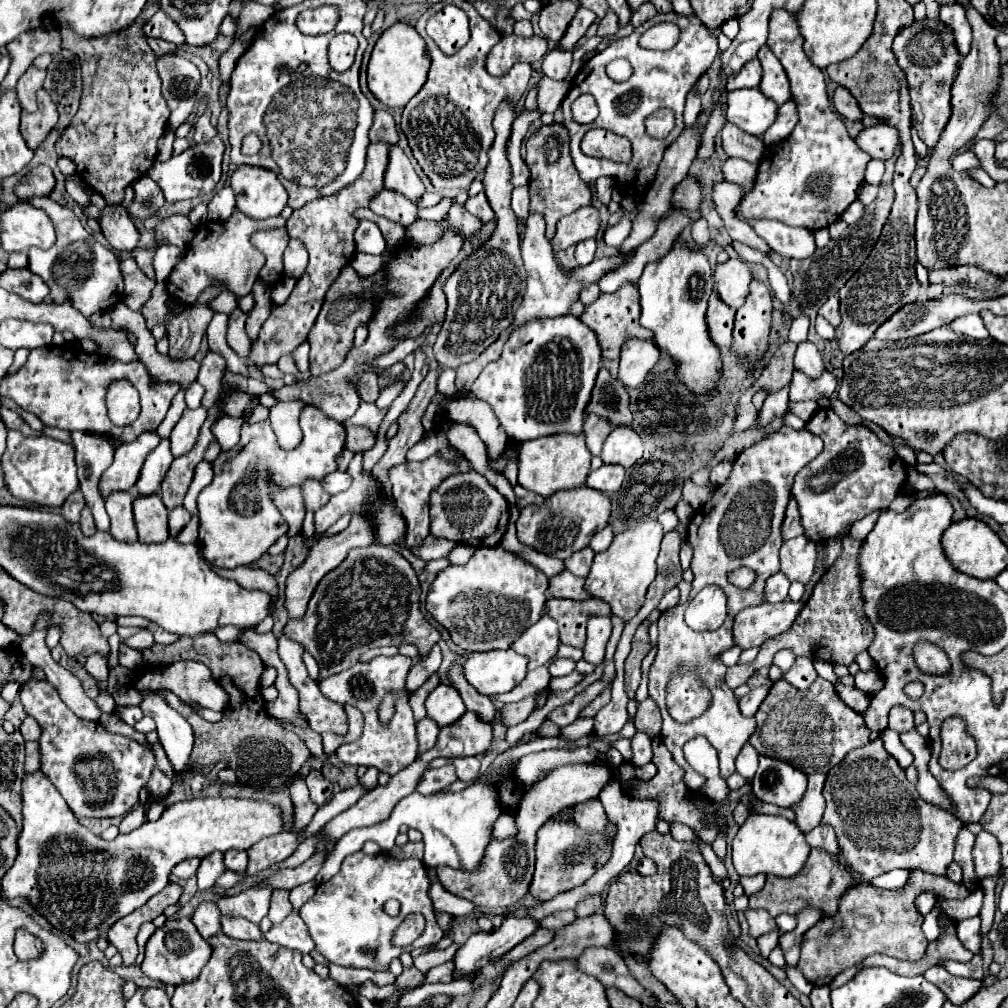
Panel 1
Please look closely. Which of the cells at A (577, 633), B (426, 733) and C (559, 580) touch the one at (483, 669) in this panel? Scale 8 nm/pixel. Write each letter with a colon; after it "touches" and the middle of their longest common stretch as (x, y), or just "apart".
A: apart
B: apart
C: apart

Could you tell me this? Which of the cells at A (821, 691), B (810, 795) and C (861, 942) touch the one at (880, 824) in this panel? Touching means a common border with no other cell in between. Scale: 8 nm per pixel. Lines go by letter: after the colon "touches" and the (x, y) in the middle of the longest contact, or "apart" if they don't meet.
A: touches (845, 756)
B: touches (823, 798)
C: touches (928, 872)

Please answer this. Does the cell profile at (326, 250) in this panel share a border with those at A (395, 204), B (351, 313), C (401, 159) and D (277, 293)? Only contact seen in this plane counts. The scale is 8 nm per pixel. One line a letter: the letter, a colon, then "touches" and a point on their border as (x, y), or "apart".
A: touches (373, 195)
B: touches (324, 297)
C: touches (387, 165)
D: touches (288, 295)

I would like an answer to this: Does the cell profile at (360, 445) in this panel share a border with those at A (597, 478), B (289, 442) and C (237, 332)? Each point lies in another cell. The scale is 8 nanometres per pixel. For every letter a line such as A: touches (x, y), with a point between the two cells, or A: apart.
A: apart
B: apart
C: apart

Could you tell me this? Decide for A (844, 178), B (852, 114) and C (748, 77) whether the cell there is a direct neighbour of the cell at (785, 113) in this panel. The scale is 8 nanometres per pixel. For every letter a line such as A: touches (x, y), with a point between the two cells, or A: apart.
A: touches (793, 126)
B: apart
C: apart

